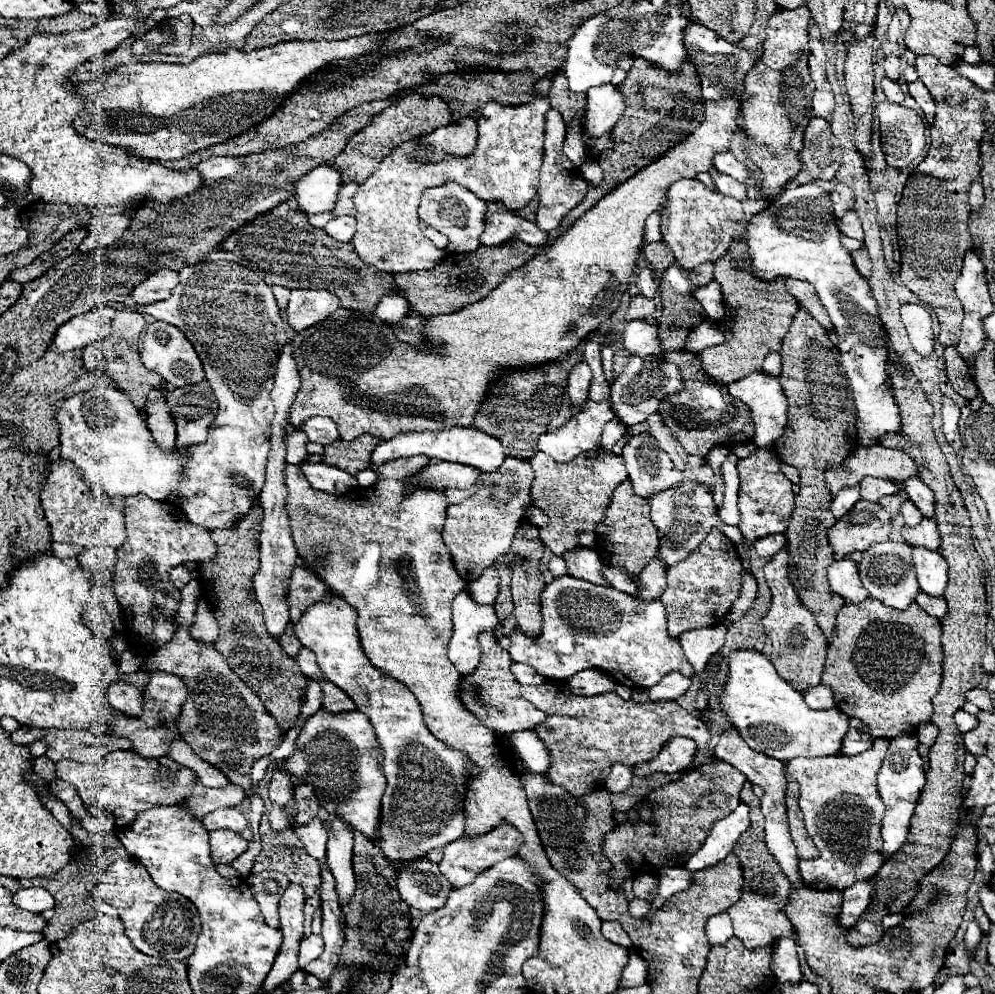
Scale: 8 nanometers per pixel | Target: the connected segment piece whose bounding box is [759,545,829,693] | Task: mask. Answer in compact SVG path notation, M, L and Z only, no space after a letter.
M787 545L763 567L767 585L771 589L771 607L767 615L761 620L762 627L759 631L760 637L765 635L765 649L763 653L767 659L775 665L777 673L799 693L805 693L809 687L821 683L821 671L825 665L825 653L827 653L827 637L823 631L817 627L815 617L811 611L807 611L805 605L801 605L801 599L797 597L797 591L793 583L787 577L787 563L789 563L789 553Z

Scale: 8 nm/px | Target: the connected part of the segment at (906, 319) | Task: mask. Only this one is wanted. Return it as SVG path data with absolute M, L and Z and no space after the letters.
M905 303L899 309L901 321L907 329L907 335L915 347L917 353L929 355L933 351L933 335L931 335L931 315L925 305L915 305L915 303Z

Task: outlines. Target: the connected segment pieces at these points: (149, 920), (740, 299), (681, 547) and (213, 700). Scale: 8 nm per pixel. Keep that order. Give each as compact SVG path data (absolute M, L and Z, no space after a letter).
M119 859L101 875L97 873L95 879L93 895L119 911L125 933L135 949L161 961L185 961L193 953L195 941L201 933L201 921L195 905L179 893L159 889L139 861Z
M741 233L731 243L731 249L727 249L723 259L715 261L713 271L713 279L721 285L725 305L725 317L715 325L723 333L725 343L705 347L699 355L703 361L703 371L723 385L739 381L749 373L761 371L767 353L781 349L781 341L791 327L795 311L799 309L795 297L787 293L783 277L777 277L773 281L759 281L751 273L751 257L747 257L747 243L743 237L745 235Z
M685 481L685 483L677 485L677 487L671 487L667 491L654 495L648 501L650 519L657 525L657 529L661 531L659 557L667 565L675 565L675 563L683 561L685 557L689 557L693 553L693 549L697 549L697 545L707 537L711 527L717 527L719 531L723 531L735 545L739 545L743 541L743 535L741 535L741 531L737 527L725 525L721 521L721 517L717 515L717 507L713 503L713 493L703 483Z
M191 579L181 589L181 601L179 601L179 609L177 609L181 629L175 631L171 643L167 643L165 647L161 647L149 655L149 663L151 663L151 671L167 671L171 675L177 675L187 687L189 695L187 695L187 701L183 703L179 719L177 719L177 729L179 729L181 739L187 741L203 761L221 769L231 783L243 787L247 793L249 827L253 833L253 839L249 841L249 849L243 855L239 855L231 863L231 867L239 875L249 877L253 863L255 863L255 857L261 853L259 819L265 811L261 797L253 791L253 785L251 785L251 767L257 759L267 757L279 745L283 731L281 731L281 727L277 727L275 719L271 719L265 713L261 699L243 681L239 681L239 677L231 671L227 661L223 657L219 657L219 653L213 647L199 645L189 635L187 627L189 627L189 621L193 621L199 593L201 593L201 589L199 589L197 579Z

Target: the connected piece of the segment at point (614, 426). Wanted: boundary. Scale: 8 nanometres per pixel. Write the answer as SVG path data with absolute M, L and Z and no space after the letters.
M619 419L609 421L609 423L603 427L603 437L601 437L601 445L603 445L603 449L611 451L611 447L615 445L615 441L617 441L625 431L627 431L627 427L625 427Z

